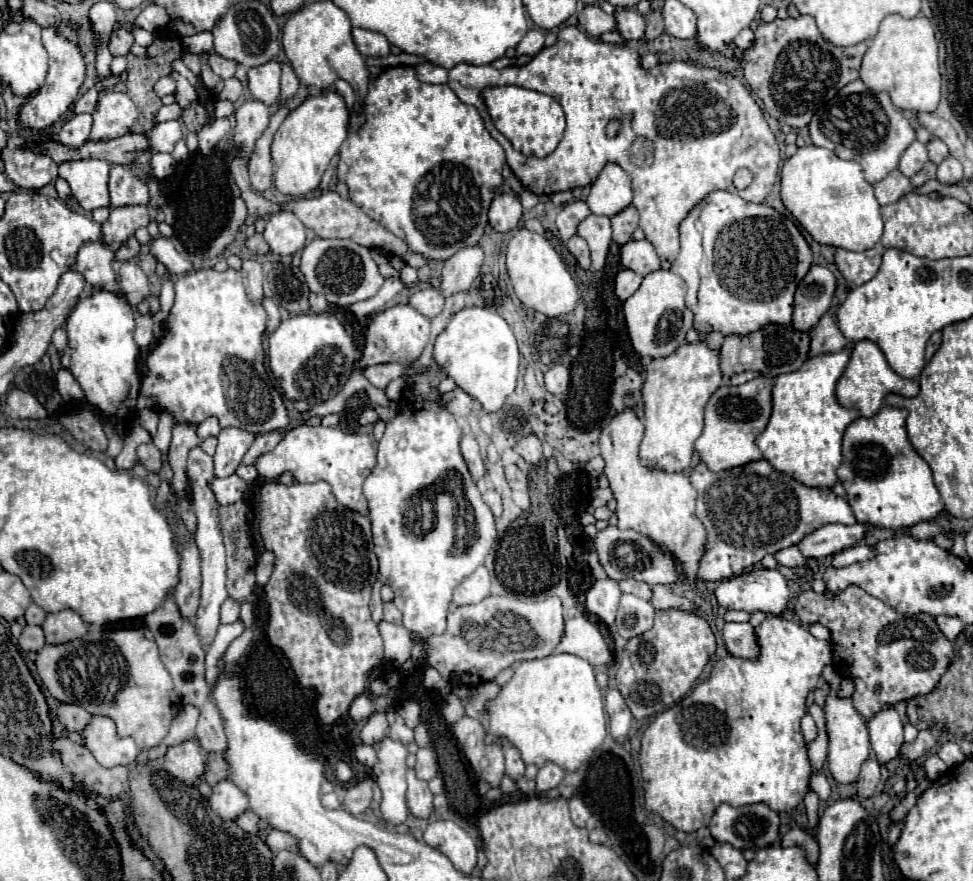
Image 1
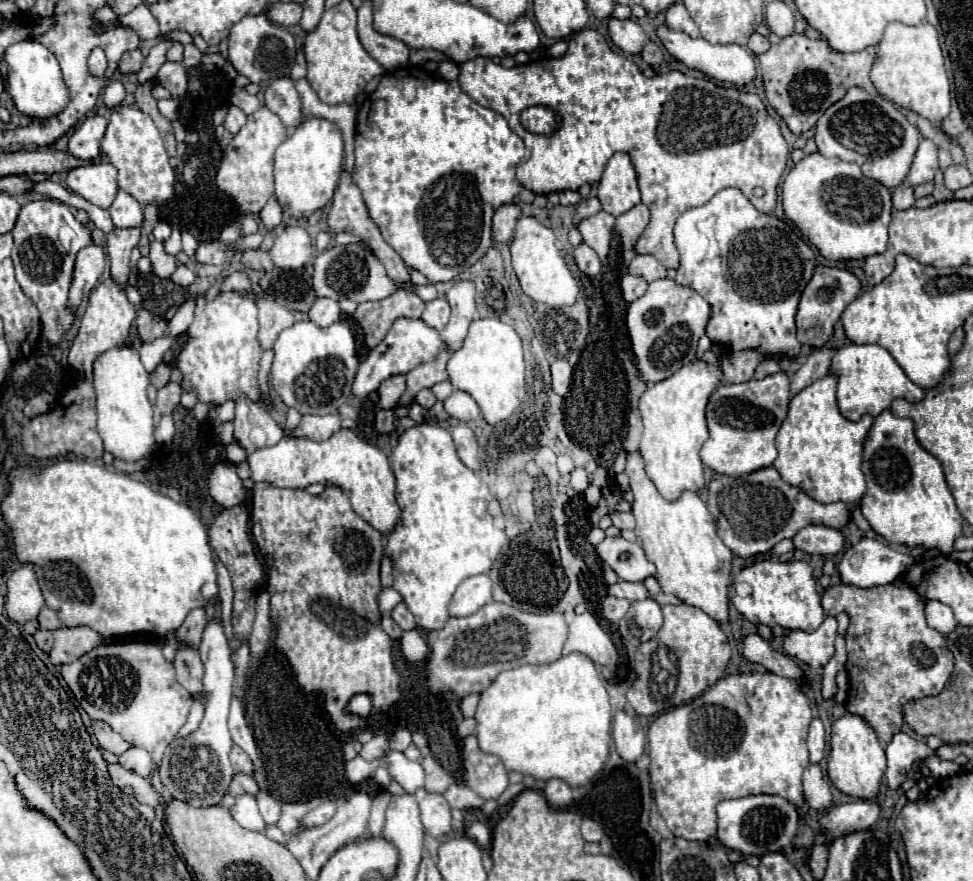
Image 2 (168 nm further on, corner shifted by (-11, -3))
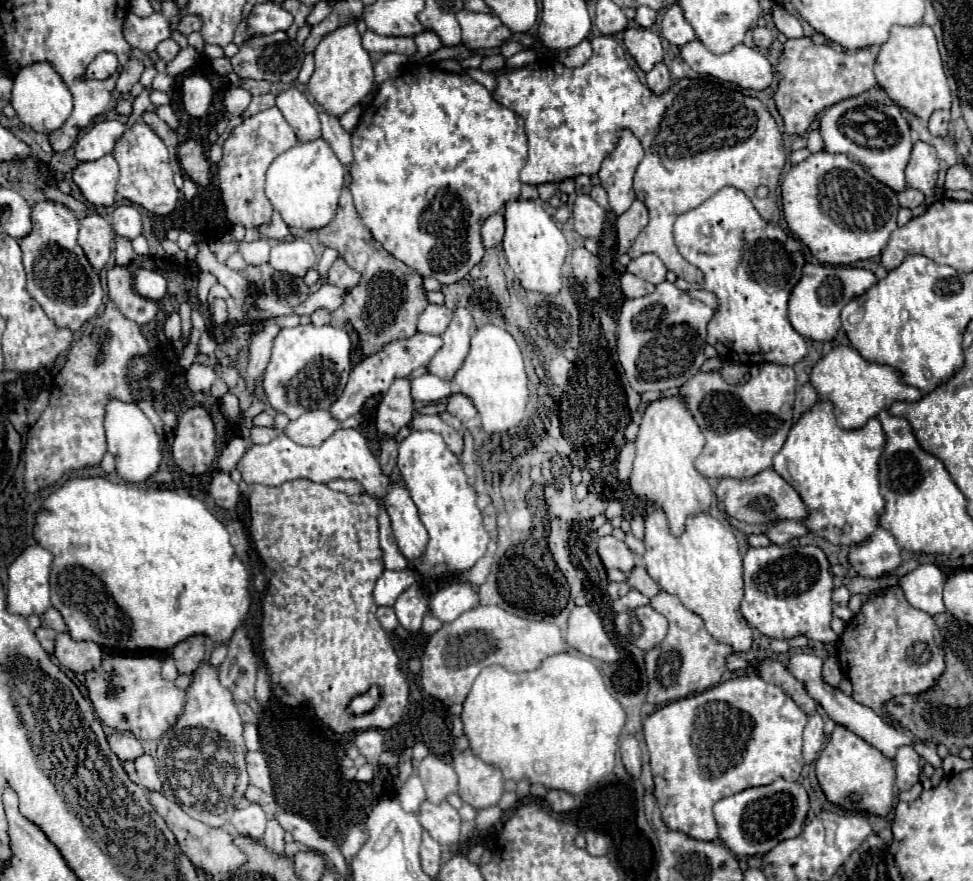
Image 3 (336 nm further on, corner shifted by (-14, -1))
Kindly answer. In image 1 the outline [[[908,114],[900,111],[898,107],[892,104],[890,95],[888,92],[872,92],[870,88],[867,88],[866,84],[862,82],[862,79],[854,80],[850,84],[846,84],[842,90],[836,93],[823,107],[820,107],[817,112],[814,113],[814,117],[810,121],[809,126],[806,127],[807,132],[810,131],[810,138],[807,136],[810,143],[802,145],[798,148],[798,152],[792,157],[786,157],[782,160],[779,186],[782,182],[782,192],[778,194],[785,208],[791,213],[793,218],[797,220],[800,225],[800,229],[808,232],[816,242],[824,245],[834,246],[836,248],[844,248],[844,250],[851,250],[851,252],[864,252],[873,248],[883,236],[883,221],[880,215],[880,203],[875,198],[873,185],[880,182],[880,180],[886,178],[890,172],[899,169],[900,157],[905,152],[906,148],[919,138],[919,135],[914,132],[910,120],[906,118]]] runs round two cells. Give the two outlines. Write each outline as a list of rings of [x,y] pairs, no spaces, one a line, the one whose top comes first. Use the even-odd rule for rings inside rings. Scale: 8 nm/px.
[[[858,79],[846,84],[814,113],[806,127],[812,139],[807,138],[810,143],[827,148],[842,159],[856,160],[862,166],[866,180],[874,185],[899,169],[902,153],[919,138],[906,116],[906,112],[892,104],[888,92],[872,92],[862,79]]]
[[[813,143],[802,145],[802,147],[799,147],[797,151],[798,152],[796,152],[796,154],[794,154],[792,157],[786,157],[784,160],[782,160],[779,180],[779,186],[782,182],[782,192],[780,192],[778,196],[780,196],[785,208],[791,213],[793,218],[797,220],[800,225],[800,229],[808,232],[808,234],[810,234],[810,236],[812,236],[816,242],[834,246],[834,249],[844,248],[844,250],[851,250],[851,252],[864,252],[869,250],[869,248],[873,248],[873,246],[875,246],[875,244],[877,244],[883,236],[883,221],[880,215],[881,205],[875,198],[873,185],[870,184],[870,182],[868,182],[864,176],[862,166],[860,166],[856,160],[842,159],[833,151],[827,150],[827,148],[815,146]]]

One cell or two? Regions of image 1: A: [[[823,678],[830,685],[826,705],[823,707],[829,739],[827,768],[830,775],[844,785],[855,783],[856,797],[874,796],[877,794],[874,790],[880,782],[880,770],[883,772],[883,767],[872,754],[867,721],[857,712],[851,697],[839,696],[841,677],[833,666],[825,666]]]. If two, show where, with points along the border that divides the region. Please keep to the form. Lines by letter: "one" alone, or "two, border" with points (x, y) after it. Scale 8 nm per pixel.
A: two, border (872, 754), (861, 764), (856, 783)

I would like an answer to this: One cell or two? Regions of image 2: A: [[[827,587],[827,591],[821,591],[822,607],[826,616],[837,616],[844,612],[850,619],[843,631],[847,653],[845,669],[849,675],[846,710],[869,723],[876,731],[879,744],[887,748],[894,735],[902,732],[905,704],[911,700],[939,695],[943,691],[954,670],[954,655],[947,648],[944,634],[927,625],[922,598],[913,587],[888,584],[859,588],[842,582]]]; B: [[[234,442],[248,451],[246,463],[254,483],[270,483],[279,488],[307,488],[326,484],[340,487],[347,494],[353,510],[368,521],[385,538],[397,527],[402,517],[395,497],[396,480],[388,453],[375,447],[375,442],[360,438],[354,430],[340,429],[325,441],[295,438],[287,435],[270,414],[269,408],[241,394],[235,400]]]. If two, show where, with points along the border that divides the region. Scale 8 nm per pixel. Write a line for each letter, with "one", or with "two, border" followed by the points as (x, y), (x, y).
A: one
B: two, border (286, 435), (276, 443), (257, 448), (248, 454)

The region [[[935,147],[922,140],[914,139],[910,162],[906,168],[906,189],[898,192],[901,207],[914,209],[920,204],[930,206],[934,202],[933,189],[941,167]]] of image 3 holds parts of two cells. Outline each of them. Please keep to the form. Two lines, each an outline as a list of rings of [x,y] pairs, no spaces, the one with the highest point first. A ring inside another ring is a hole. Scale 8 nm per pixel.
[[[914,139],[910,162],[906,168],[906,186],[924,193],[925,205],[934,202],[933,189],[941,167],[935,147],[922,140]]]
[[[906,186],[904,191],[898,192],[897,198],[901,207],[906,207],[911,210],[918,207],[920,204],[925,203],[926,199],[922,191],[918,191],[918,189],[908,186]]]

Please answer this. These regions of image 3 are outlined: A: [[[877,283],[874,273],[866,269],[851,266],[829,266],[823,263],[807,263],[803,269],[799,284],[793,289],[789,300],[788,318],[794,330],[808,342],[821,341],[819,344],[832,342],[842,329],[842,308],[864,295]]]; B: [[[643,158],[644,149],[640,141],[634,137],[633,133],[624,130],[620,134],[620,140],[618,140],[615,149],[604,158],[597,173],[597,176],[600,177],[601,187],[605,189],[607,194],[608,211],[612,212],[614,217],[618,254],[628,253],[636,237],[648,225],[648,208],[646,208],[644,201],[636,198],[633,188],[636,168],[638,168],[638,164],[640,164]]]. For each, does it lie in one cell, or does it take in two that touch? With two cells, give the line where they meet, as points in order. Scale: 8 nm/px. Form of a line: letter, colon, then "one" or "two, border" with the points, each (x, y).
A: one
B: two, border (637, 198), (626, 210), (614, 217)

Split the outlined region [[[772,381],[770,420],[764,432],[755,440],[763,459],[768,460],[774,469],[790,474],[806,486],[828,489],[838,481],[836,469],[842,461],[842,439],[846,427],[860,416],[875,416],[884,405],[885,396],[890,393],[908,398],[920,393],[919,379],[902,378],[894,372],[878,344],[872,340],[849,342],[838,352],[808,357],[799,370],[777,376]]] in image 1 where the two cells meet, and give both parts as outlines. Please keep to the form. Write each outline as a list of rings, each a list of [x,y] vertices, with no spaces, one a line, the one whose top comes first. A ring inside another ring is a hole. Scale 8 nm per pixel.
[[[859,340],[852,343],[853,351],[850,361],[836,385],[836,399],[841,406],[854,408],[860,411],[862,417],[870,418],[882,408],[886,395],[895,393],[910,398],[920,393],[919,379],[902,378],[894,372],[878,344],[872,340]]]
[[[849,342],[838,352],[827,352],[808,357],[796,372],[782,374],[773,379],[772,413],[766,429],[755,443],[774,469],[790,474],[802,484],[830,489],[838,477],[836,469],[842,461],[842,439],[846,427],[860,411],[845,408],[836,399],[836,385],[844,374],[853,351]]]

